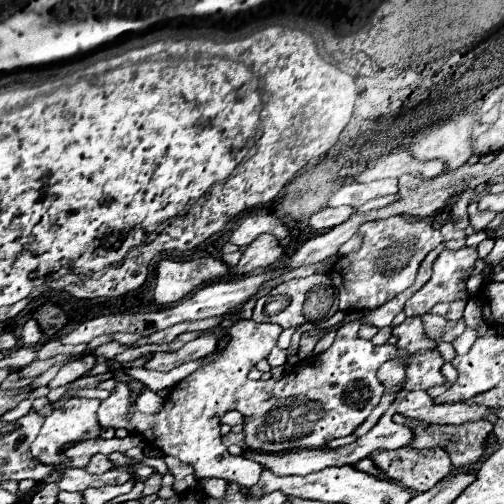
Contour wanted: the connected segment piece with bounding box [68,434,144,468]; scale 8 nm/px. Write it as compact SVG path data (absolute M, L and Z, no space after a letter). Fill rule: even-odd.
M130 434L130 436L126 436L126 438L122 438L122 440L118 440L118 438L112 438L112 440L102 440L102 438L96 438L96 440L88 440L88 442L80 442L80 444L76 444L76 446L72 446L72 450L68 450L68 458L72 460L72 464L70 466L74 466L74 468L84 468L88 462L90 462L90 458L94 456L94 454L98 454L98 452L102 452L102 454L112 454L112 452L126 452L128 448L132 448L132 446L144 446L144 440L140 438L140 436L136 436L136 434Z

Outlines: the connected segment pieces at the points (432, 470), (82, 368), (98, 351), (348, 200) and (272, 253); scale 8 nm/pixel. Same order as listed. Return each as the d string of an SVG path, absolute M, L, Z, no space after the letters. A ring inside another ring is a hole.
M402 446L402 448L396 448L396 450L374 450L370 454L370 460L384 474L384 478L402 484L404 488L408 488L416 494L430 490L432 486L436 486L450 472L450 456L440 446L422 448L422 450L416 450L412 446Z
M82 356L82 358L78 358L78 360L72 360L72 362L64 364L64 366L58 370L58 374L50 380L48 388L66 386L66 384L78 380L80 376L84 376L84 374L94 366L94 362L96 362L94 356Z
M106 342L106 344L100 344L98 348L94 348L92 352L86 352L86 354L94 354L94 356L102 356L102 358L116 358L118 354L122 354L124 350L128 350L130 346L124 346L120 342Z
M386 178L386 180L376 180L370 184L358 184L358 182L350 182L344 184L330 200L328 206L336 208L336 206L352 206L352 208L360 208L362 204L366 204L368 200L380 198L380 196L388 196L388 194L396 194L398 192L398 180L394 178Z
M270 234L258 236L252 244L248 244L244 248L238 266L232 268L232 274L242 276L242 274L254 272L256 268L266 268L266 266L274 264L282 256L282 252L284 250L274 236L270 236Z

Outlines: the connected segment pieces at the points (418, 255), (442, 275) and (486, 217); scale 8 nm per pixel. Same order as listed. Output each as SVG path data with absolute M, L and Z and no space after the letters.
M406 216L365 222L358 229L358 234L364 238L362 248L350 256L340 258L330 270L330 278L340 290L342 312L364 308L374 310L396 294L404 292L414 282L416 270L424 256L444 240L440 230L436 230L428 220Z
M468 246L460 250L442 250L434 262L432 278L406 302L404 314L422 316L438 302L468 298L462 276L476 262L476 254L478 250Z
M470 202L470 206L468 206L468 216L470 216L470 224L474 226L474 230L476 232L480 232L480 230L484 230L486 228L486 224L496 216L494 212L480 212L478 208L476 208L476 202Z

